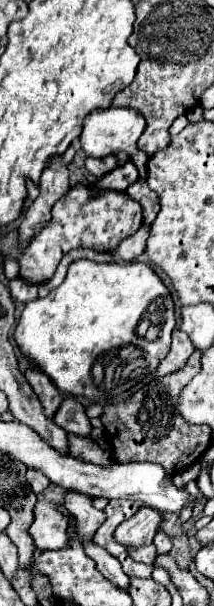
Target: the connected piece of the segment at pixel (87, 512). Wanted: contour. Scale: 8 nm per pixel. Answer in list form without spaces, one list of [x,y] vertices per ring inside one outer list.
[[[63,493],[63,507],[79,521],[79,533],[83,533],[83,537],[93,537],[95,529],[105,521],[105,513],[95,509],[93,499],[83,493]]]

